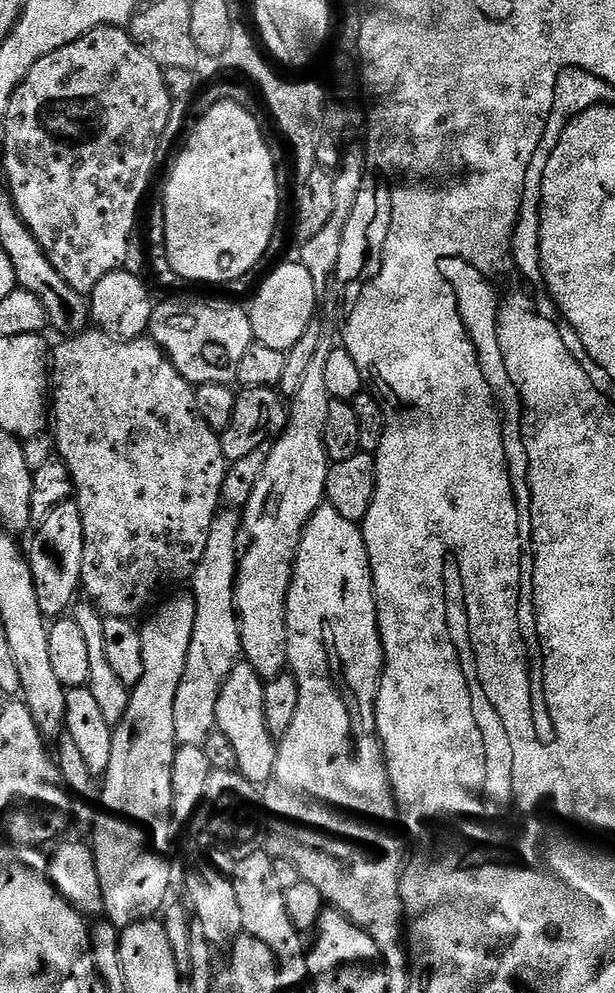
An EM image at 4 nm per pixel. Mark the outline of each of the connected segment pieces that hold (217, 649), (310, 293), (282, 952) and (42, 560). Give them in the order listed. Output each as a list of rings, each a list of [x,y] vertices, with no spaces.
[[[221,511],[212,523],[206,554],[202,554],[202,562],[190,580],[191,591],[196,597],[194,638],[186,658],[186,674],[182,674],[182,682],[178,686],[178,698],[174,698],[174,730],[180,744],[202,746],[217,731],[216,707],[220,688],[242,656],[234,607],[234,581],[238,567],[236,532],[238,536],[242,524],[235,511],[227,511]]]
[[[298,262],[278,265],[261,282],[252,305],[247,305],[246,308],[255,343],[288,353],[294,342],[298,342],[298,338],[302,338],[302,334],[306,334],[306,330],[313,327],[315,320],[312,319],[316,316],[316,292],[318,286],[310,270],[306,270],[306,266]]]
[[[261,850],[250,854],[250,858],[239,861],[236,874],[231,877],[234,894],[238,894],[238,906],[242,906],[242,926],[249,936],[258,938],[258,942],[266,942],[277,960],[303,961],[306,956],[305,937],[290,922],[290,914],[286,914],[286,891],[279,884],[276,873],[275,859],[267,856],[267,851]]]
[[[77,501],[59,504],[39,528],[32,546],[28,548],[29,564],[35,578],[40,608],[45,617],[61,617],[75,603],[76,592],[81,589],[81,570],[85,558],[85,530],[82,527],[81,508]]]

